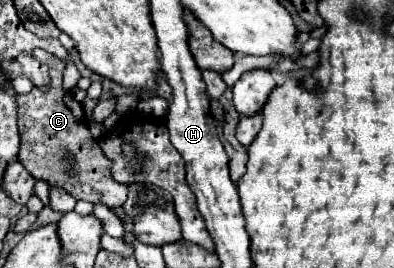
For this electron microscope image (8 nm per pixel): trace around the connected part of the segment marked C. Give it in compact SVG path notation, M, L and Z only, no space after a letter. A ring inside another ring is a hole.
M37 50L33 52L33 56L49 66L51 84L49 88L33 88L29 94L17 96L21 136L19 162L35 180L45 180L49 186L63 188L77 200L105 204L109 210L117 212L117 218L123 222L125 230L133 232L133 220L123 212L123 204L127 200L127 186L117 184L113 180L109 172L109 160L105 160L103 152L93 142L93 136L87 128L83 106L61 88L61 74L65 64L53 54L47 54L45 50Z

